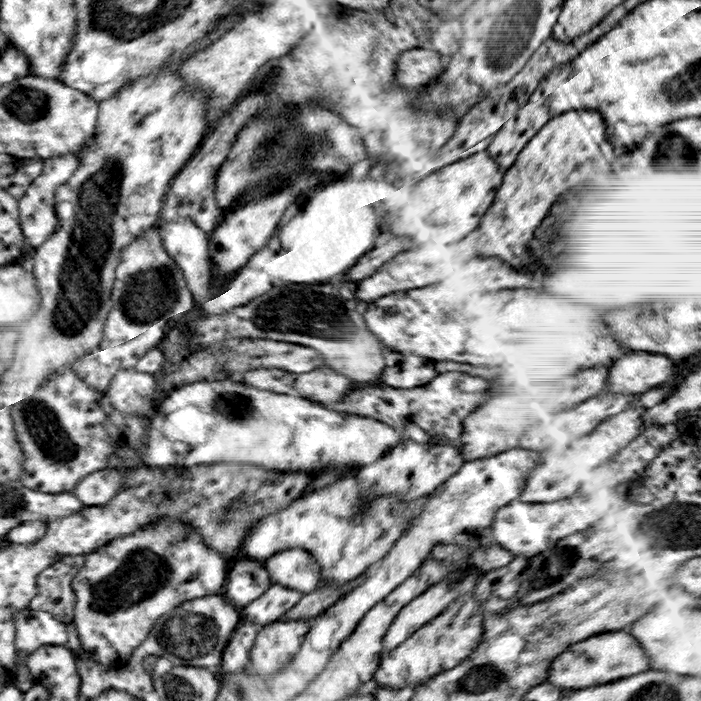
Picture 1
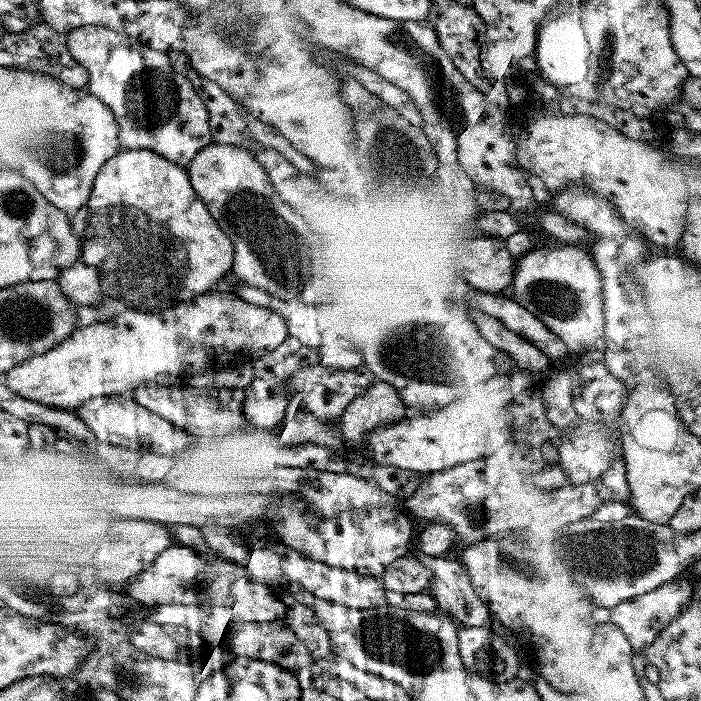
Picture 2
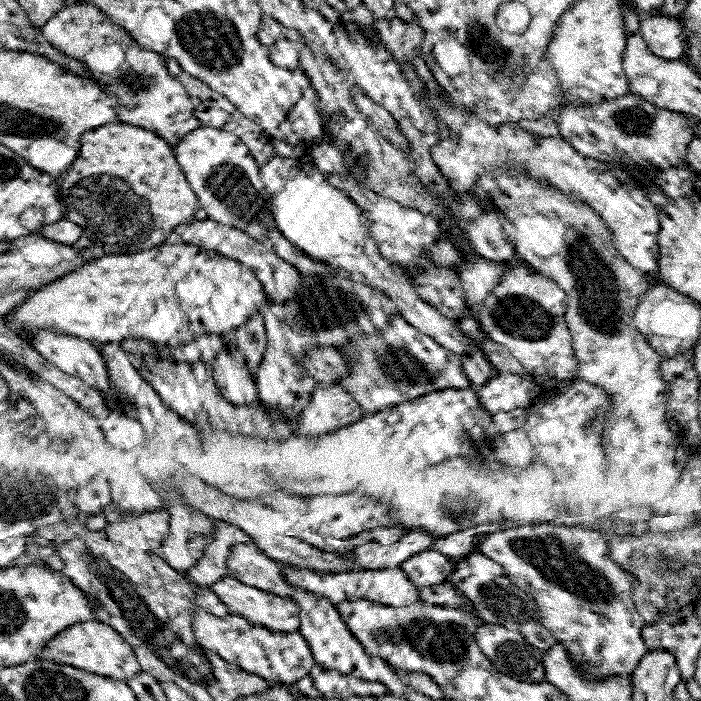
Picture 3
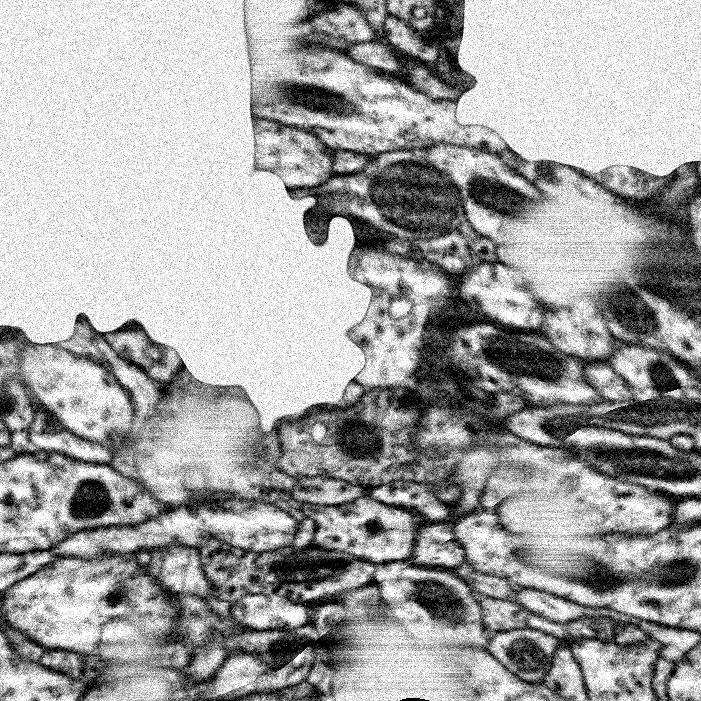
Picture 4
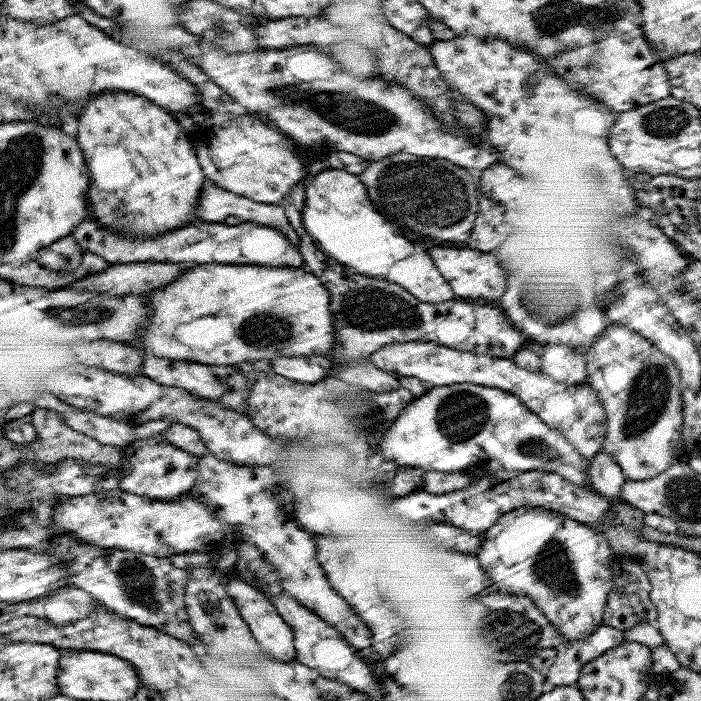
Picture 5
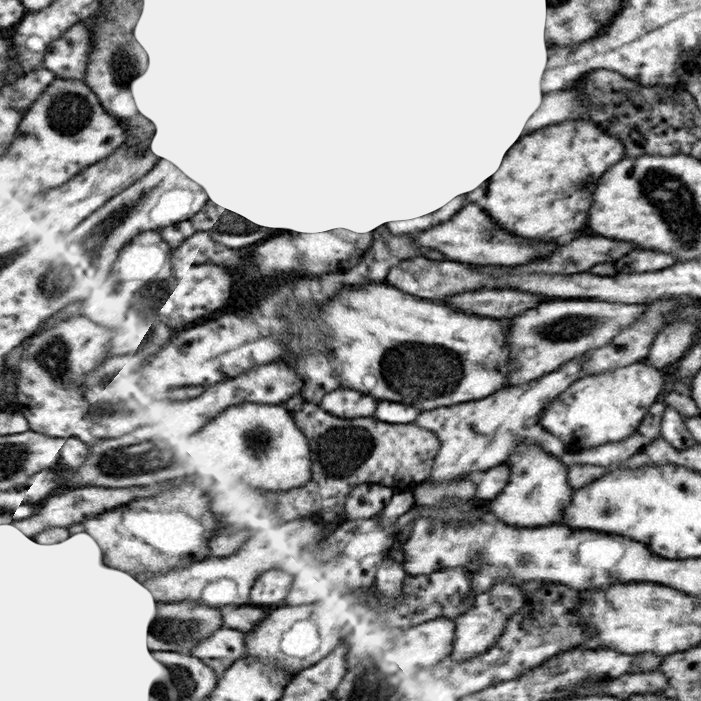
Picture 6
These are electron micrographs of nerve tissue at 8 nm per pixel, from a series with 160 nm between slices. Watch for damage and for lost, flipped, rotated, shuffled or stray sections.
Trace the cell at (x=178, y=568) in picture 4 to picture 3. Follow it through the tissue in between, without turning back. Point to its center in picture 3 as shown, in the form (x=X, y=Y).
(x=265, y=654)

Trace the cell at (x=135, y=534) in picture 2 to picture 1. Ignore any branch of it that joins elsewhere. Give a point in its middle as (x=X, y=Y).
(x=557, y=477)

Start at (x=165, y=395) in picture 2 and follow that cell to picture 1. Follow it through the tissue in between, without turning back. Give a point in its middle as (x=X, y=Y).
(x=435, y=409)

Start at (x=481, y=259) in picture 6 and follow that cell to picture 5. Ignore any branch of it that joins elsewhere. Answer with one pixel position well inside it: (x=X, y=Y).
(x=217, y=204)

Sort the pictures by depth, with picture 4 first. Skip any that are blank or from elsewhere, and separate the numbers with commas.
4, 6, 5, 1, 3, 2

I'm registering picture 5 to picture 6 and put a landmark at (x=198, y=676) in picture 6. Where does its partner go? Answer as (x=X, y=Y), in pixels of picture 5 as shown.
(x=501, y=680)

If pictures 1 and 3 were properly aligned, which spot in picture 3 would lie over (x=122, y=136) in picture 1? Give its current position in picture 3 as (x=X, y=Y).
(x=538, y=160)

